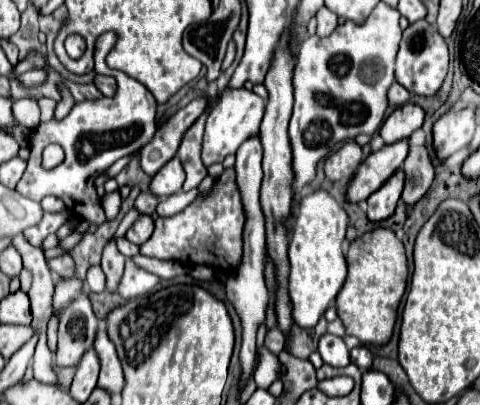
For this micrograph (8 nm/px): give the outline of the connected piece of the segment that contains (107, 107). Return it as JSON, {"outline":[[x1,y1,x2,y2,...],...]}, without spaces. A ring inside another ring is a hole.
{"outline":[[106,32,97,39,95,72,113,76,117,80,117,94,113,98,77,102,63,120,53,118,49,122,41,122,37,128,31,130,29,136,31,158,23,178,17,184,17,190,31,200,43,200,45,196,61,198,71,214,97,226,103,224,107,218,95,188,95,178,105,174,107,168,115,164,119,158,135,154,139,148,143,148,157,130,155,118,157,102,154,96,149,94,149,90,141,82,135,82,125,72,111,69,106,64,106,56,116,41,117,35,114,32],[49,144,59,144,65,150,65,160,53,170,45,170,41,166,41,152]]}

